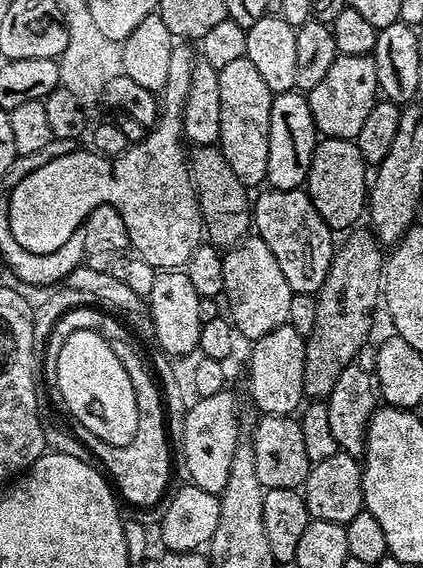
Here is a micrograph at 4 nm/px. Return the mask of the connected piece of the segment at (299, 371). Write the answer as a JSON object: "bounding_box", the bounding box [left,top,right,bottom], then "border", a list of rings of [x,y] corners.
{"bounding_box":[249,322,306,415],"border":[[[288,322],[271,330],[266,336],[259,337],[252,344],[253,352],[249,355],[249,391],[261,415],[293,415],[302,406],[301,399],[306,398],[303,389],[305,341],[306,336],[295,333]]]}

